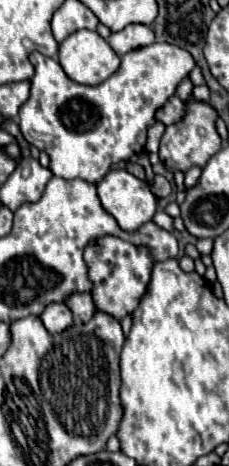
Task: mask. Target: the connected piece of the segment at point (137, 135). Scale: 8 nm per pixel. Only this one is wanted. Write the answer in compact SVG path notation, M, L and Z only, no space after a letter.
M150 44L122 56L120 70L98 86L84 86L70 80L60 62L40 52L30 54L36 68L30 80L30 98L20 108L20 132L38 150L50 156L50 172L60 178L82 178L98 182L112 166L144 152L148 128L154 126L156 112L176 96L178 84L194 70L190 52L172 44Z

